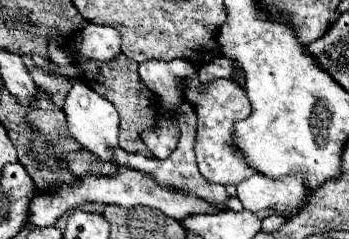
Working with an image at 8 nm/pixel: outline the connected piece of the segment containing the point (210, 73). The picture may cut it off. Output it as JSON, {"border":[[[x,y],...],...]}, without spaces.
{"border":[[[217,57],[217,59],[213,59],[211,63],[207,63],[207,65],[203,65],[199,69],[199,81],[201,81],[203,87],[209,85],[209,81],[215,79],[215,77],[231,79],[231,75],[243,87],[243,83],[245,83],[243,73],[235,73],[235,63],[231,59],[227,59],[227,57]]]}

